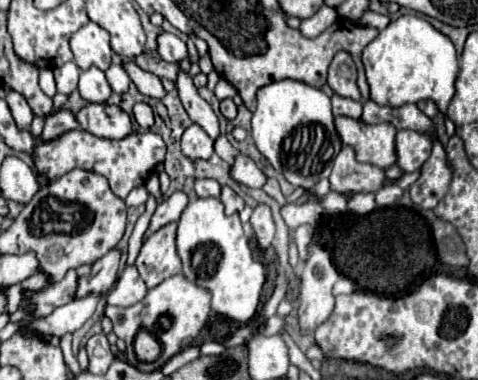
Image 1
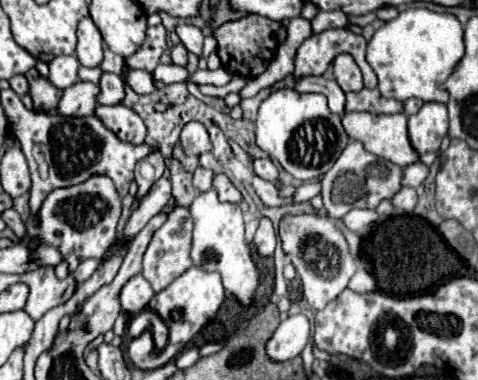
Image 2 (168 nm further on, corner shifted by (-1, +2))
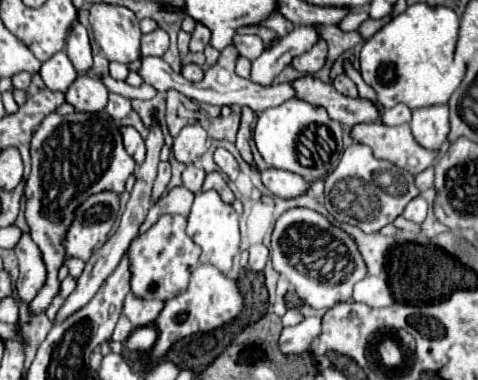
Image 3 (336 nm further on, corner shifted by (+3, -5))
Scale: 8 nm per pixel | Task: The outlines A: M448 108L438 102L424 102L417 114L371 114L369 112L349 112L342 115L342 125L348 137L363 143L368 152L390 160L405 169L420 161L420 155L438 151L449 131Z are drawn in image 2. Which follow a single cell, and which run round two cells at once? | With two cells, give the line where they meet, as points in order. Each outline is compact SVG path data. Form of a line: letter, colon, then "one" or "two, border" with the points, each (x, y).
A: two, border (408, 117), (408, 138), (412, 147), (419, 155)

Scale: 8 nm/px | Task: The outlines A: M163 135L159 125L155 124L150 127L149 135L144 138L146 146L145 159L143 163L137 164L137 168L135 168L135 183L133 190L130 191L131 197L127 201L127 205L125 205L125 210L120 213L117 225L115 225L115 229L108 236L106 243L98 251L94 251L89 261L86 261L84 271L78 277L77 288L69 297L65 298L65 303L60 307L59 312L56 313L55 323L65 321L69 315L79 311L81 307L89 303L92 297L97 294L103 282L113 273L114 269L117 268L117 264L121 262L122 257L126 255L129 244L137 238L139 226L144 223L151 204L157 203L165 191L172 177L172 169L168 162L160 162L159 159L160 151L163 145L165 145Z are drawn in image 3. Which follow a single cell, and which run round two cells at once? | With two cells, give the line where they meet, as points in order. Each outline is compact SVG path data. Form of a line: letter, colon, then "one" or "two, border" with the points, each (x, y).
A: two, border (160, 162), (157, 165), (157, 173), (151, 188), (152, 203)

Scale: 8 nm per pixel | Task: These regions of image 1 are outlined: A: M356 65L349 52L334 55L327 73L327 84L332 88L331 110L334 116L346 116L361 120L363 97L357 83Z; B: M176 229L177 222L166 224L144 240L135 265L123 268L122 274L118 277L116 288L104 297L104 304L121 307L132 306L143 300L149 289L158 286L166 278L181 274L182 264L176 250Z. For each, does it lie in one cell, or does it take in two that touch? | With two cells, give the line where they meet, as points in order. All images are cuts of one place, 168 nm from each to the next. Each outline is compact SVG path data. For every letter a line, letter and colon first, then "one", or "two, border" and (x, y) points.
A: two, border (333, 94), (336, 93), (361, 102)
B: two, border (135, 265), (139, 277), (149, 288)

